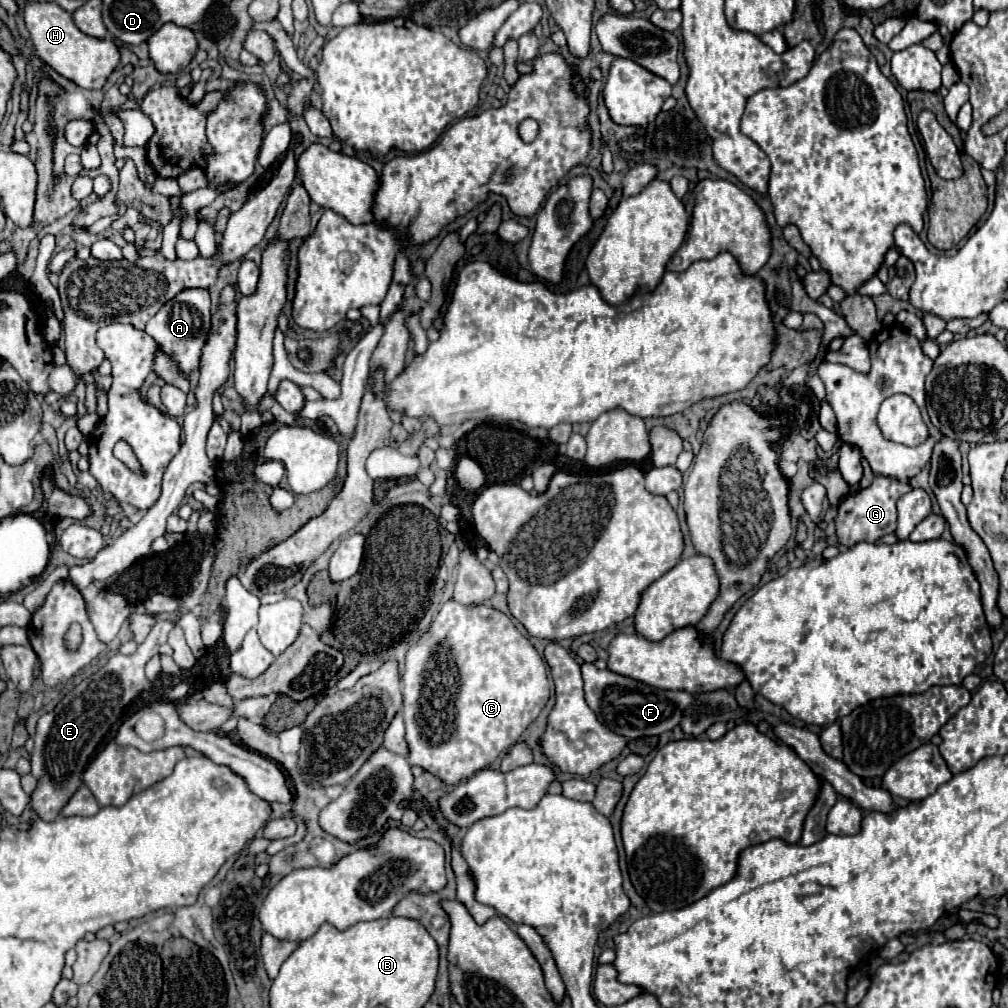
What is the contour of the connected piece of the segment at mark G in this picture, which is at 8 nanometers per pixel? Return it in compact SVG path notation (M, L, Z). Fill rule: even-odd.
M874 477L872 485L850 493L840 505L838 505L838 515L836 515L836 535L840 545L852 547L860 541L878 541L880 537L894 533L896 531L896 499L904 493L908 493L912 485L908 481L898 481L892 477Z

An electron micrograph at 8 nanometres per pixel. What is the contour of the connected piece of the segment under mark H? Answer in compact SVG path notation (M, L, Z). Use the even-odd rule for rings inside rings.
M28 3L24 9L24 21L36 55L56 73L84 89L102 89L106 79L120 63L120 51L112 39L96 39L82 33L72 21L72 15L56 3Z

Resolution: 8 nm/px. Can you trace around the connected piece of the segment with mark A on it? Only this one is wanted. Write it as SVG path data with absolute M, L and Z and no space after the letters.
M184 289L172 301L164 303L162 309L146 323L146 333L156 339L160 349L164 349L164 353L170 355L170 359L188 380L192 371L200 369L200 349L204 349L208 329L212 327L210 305L212 303L208 289Z

